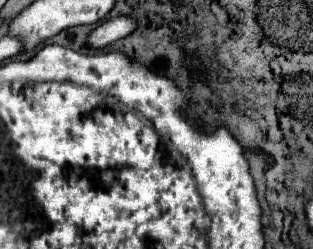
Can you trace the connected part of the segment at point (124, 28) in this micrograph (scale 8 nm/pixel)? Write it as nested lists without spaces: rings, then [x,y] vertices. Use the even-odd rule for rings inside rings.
[[[114,18],[108,22],[102,22],[96,26],[90,36],[88,36],[88,46],[90,48],[104,48],[124,36],[128,36],[136,28],[136,22],[132,18]]]

